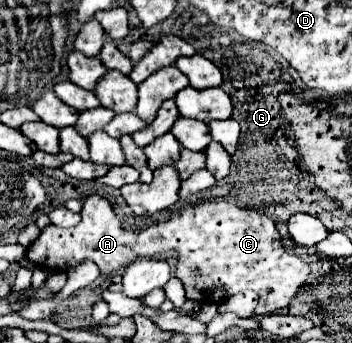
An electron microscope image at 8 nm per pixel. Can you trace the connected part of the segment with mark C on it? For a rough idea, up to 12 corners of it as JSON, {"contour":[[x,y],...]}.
{"contour":[[225,200],[163,224],[189,300],[255,290],[287,308],[309,264],[275,222]]}

